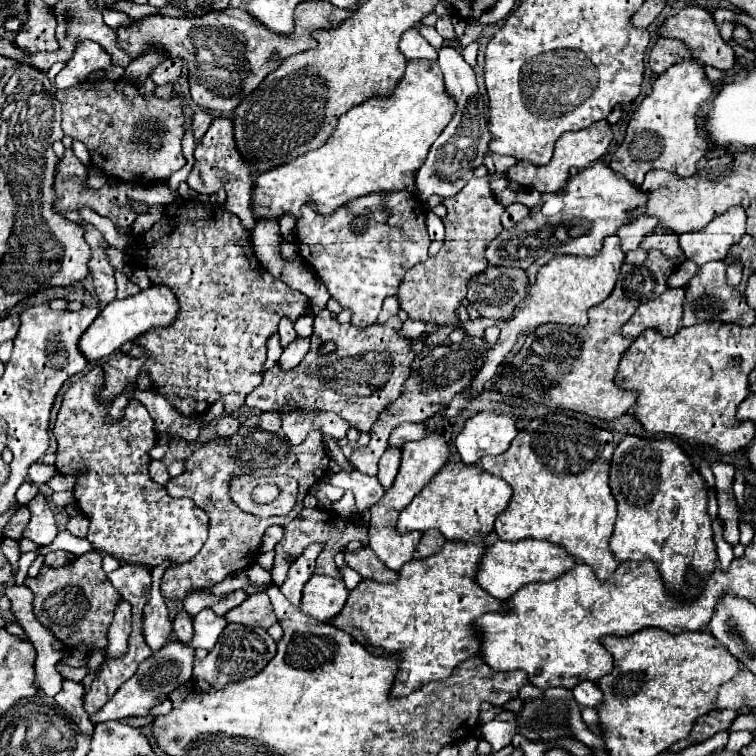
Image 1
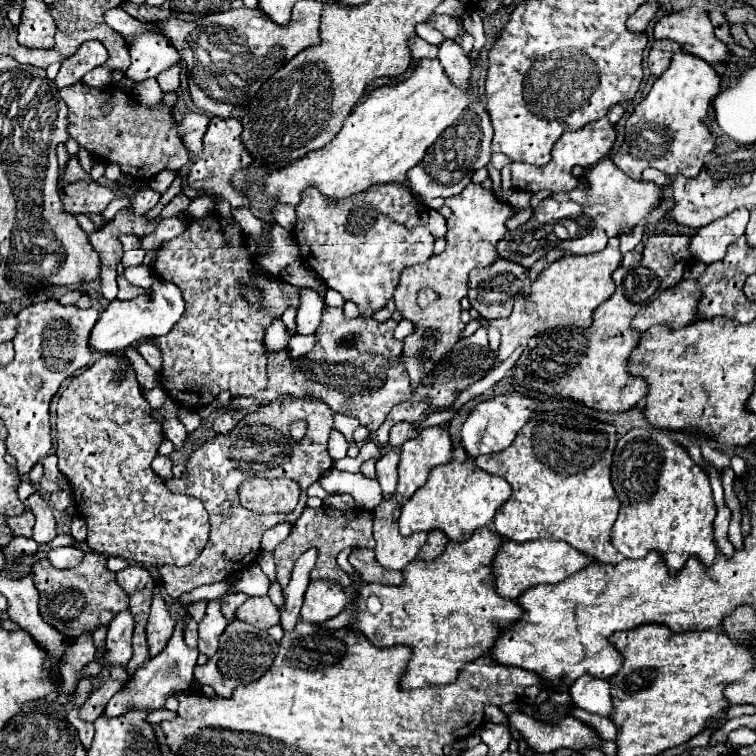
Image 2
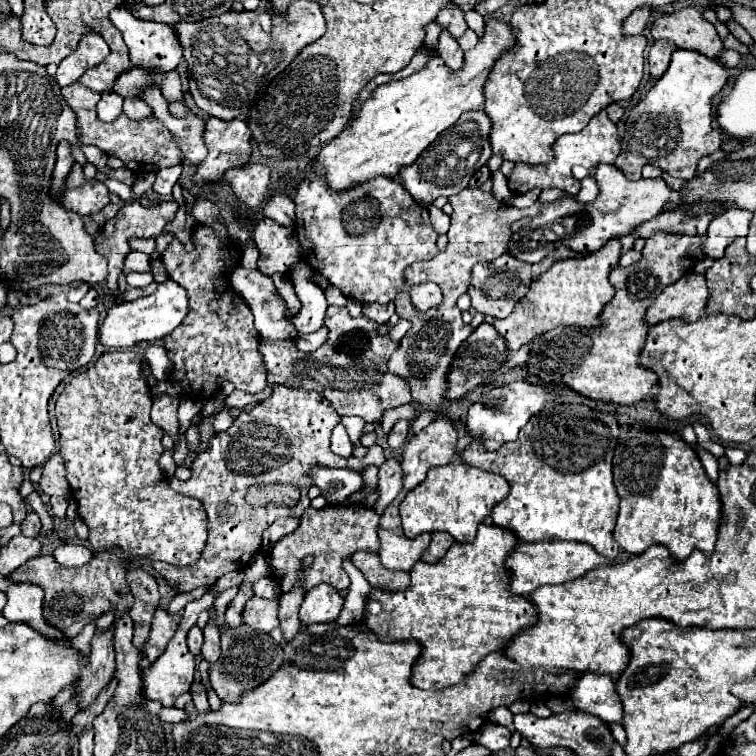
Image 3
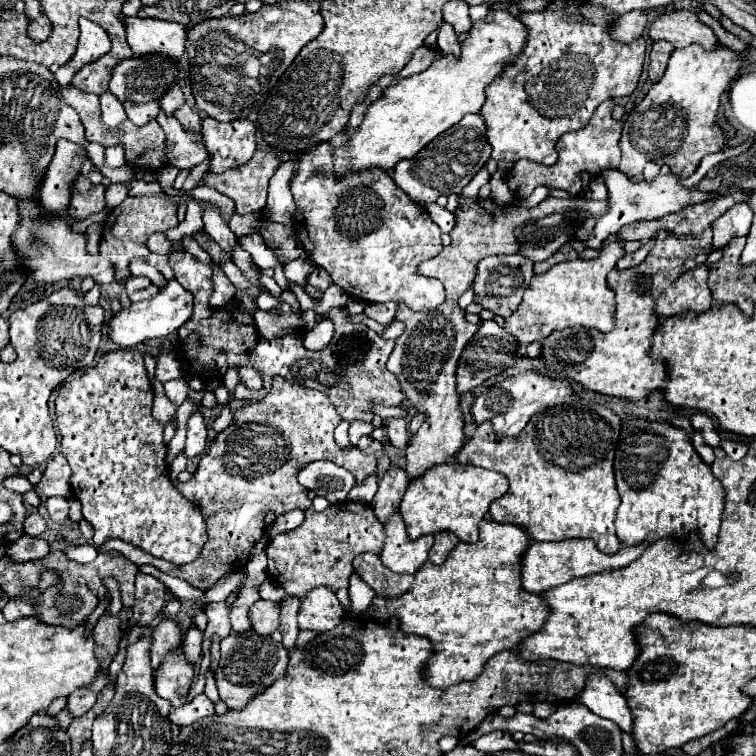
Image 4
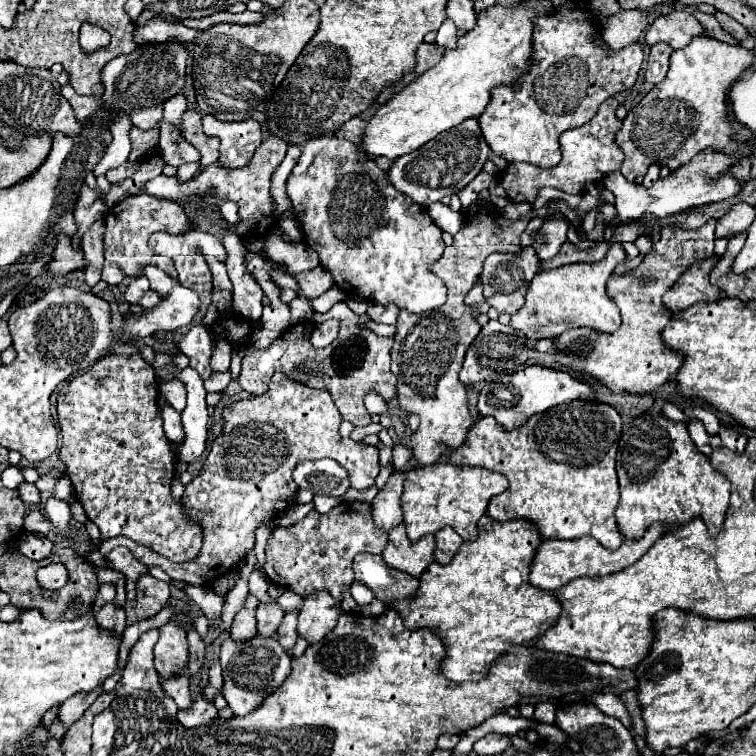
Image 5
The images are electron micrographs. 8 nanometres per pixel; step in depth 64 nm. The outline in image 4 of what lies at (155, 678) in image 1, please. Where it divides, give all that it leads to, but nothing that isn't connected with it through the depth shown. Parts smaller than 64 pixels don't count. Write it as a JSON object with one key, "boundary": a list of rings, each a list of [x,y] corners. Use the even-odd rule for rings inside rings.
{"boundary":[[[230,572],[228,576],[222,576],[212,588],[206,590],[206,602],[224,602],[232,590],[236,590],[240,584],[240,572]],[[182,650],[168,654],[160,670],[156,670],[156,692],[158,696],[172,702],[174,708],[186,704],[186,696],[192,684],[194,668],[184,660]]]}

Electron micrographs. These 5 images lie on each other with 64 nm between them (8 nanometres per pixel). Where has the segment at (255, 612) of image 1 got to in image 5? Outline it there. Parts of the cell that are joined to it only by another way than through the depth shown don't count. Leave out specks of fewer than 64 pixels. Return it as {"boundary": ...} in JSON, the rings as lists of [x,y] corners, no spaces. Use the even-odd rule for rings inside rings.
{"boundary":[[[260,604],[258,612],[256,612],[258,632],[262,636],[272,636],[278,630],[282,618],[284,618],[284,610],[278,608],[276,604]]]}

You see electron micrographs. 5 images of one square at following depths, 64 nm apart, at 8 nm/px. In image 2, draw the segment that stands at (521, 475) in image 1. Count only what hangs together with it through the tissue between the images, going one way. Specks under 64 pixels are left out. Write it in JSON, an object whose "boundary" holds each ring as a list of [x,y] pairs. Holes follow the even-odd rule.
{"boundary":[[[536,412],[504,452],[474,458],[478,468],[506,478],[512,486],[512,496],[498,508],[494,516],[496,532],[514,542],[528,542],[538,538],[564,540],[602,564],[618,564],[620,558],[610,540],[610,532],[620,508],[616,492],[610,484],[610,464],[616,440],[618,434],[614,424],[598,422],[582,412]]]}

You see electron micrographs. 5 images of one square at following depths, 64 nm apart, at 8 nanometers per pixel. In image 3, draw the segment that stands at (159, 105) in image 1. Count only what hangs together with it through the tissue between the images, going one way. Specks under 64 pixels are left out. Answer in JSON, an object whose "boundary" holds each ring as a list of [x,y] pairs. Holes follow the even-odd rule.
{"boundary":[[[70,84],[70,86],[62,88],[62,96],[64,96],[66,104],[78,116],[80,140],[84,144],[94,144],[94,146],[102,148],[106,154],[116,154],[118,158],[122,158],[122,162],[128,170],[132,170],[136,174],[148,174],[148,172],[158,172],[164,166],[180,164],[180,150],[176,148],[172,134],[154,116],[150,116],[150,120],[144,120],[144,122],[134,122],[122,114],[118,120],[106,124],[106,122],[100,122],[96,116],[96,104],[100,100],[100,94],[90,92],[88,88],[84,88],[80,84]]]}

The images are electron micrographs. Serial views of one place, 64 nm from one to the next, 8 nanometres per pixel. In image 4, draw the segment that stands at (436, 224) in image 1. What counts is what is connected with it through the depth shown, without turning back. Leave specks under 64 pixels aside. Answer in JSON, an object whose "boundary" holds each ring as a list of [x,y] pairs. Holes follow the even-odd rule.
{"boundary":[[[430,204],[430,206],[428,206],[428,214],[430,214],[430,218],[440,226],[442,232],[452,232],[452,228],[456,226],[456,216],[454,216],[452,212],[448,212],[444,206]]]}

